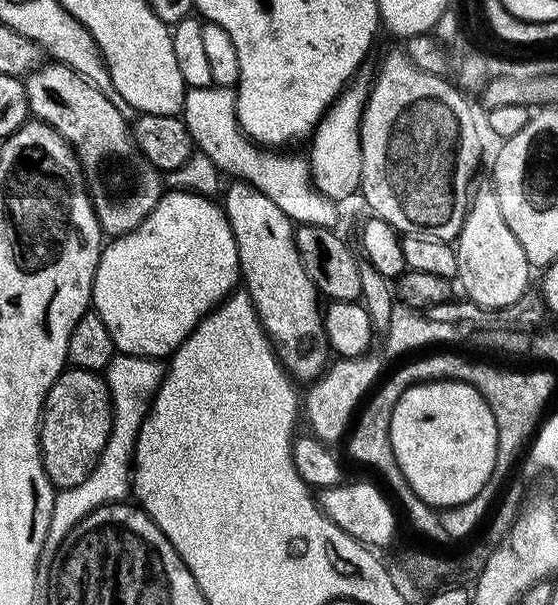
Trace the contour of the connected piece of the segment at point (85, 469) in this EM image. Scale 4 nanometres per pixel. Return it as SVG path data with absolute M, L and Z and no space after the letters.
M76 368L62 370L55 384L47 392L45 409L41 412L41 460L54 487L74 486L87 480L107 444L111 427L113 427L113 407L109 401L109 386L104 377L96 370Z

